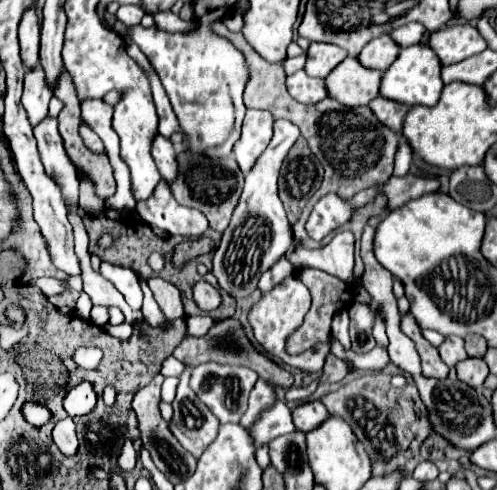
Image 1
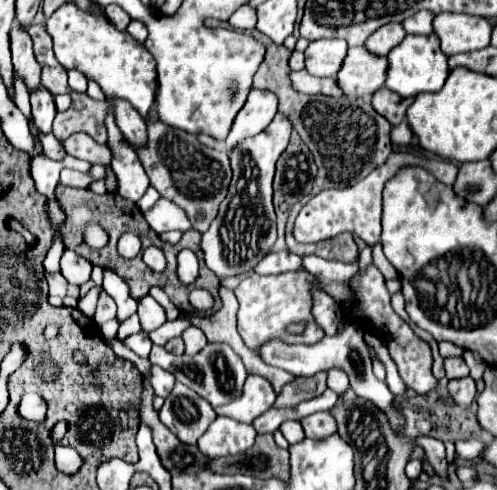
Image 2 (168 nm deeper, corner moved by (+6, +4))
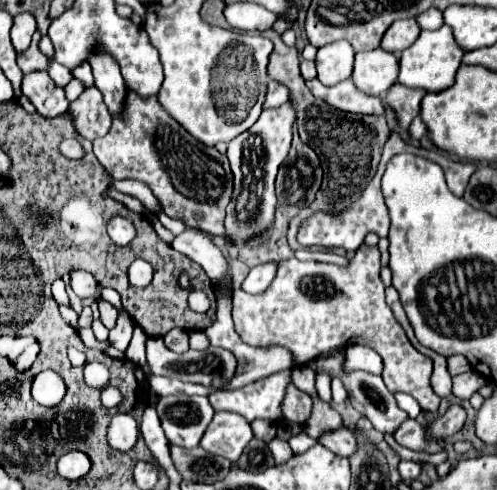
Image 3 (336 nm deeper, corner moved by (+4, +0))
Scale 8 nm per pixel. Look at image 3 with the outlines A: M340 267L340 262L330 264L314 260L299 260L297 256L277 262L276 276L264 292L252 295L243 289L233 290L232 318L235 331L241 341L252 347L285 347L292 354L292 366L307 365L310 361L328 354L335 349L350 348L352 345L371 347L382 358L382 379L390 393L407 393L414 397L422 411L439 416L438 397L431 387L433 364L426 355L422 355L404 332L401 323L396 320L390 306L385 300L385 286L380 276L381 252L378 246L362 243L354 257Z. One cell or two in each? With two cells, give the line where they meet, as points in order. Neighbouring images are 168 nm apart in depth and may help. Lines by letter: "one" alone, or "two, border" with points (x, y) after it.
A: one

